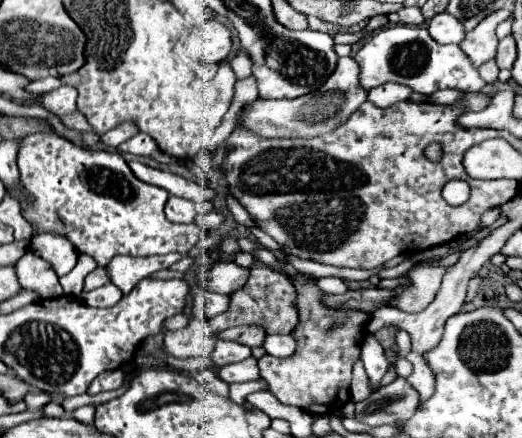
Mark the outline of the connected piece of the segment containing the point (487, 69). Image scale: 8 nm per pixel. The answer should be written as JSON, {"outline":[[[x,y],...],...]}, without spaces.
{"outline":[[[490,60],[488,64],[482,64],[478,72],[480,72],[480,76],[482,76],[484,82],[490,82],[490,84],[492,84],[492,82],[498,80],[498,72],[500,72],[500,68],[496,66],[494,60]]]}

